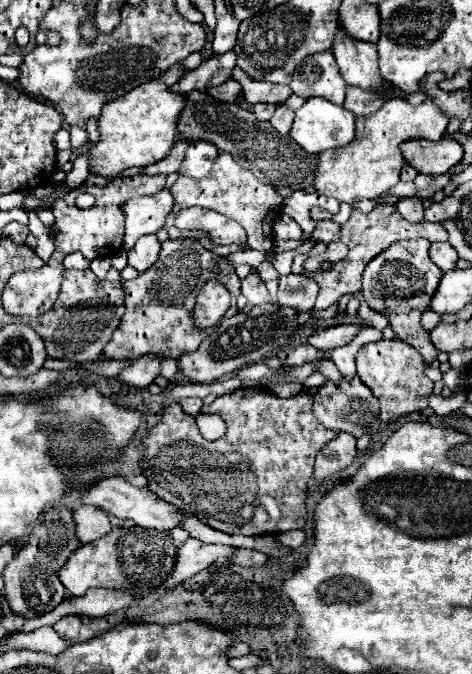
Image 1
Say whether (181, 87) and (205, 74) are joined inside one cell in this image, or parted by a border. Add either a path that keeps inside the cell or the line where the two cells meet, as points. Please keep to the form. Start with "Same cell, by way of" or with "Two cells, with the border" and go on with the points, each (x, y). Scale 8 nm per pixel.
Same cell, by way of (187, 83)

